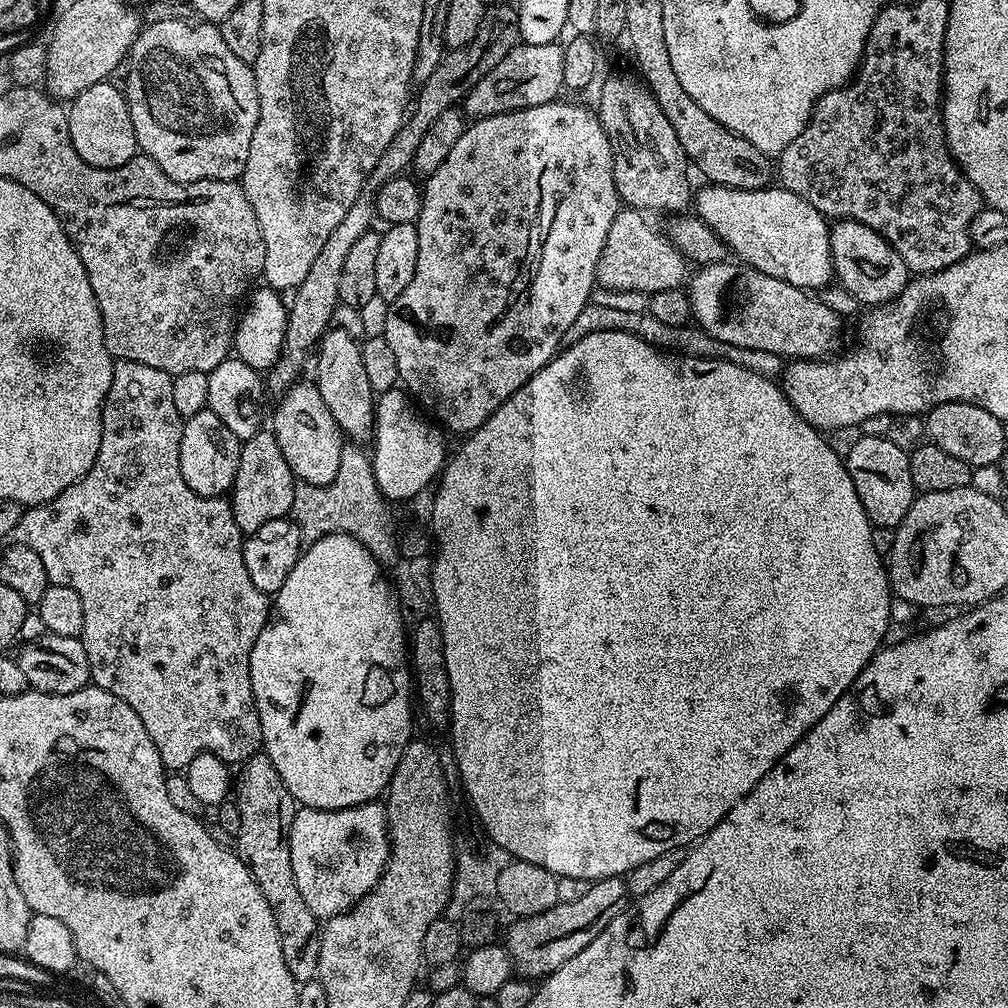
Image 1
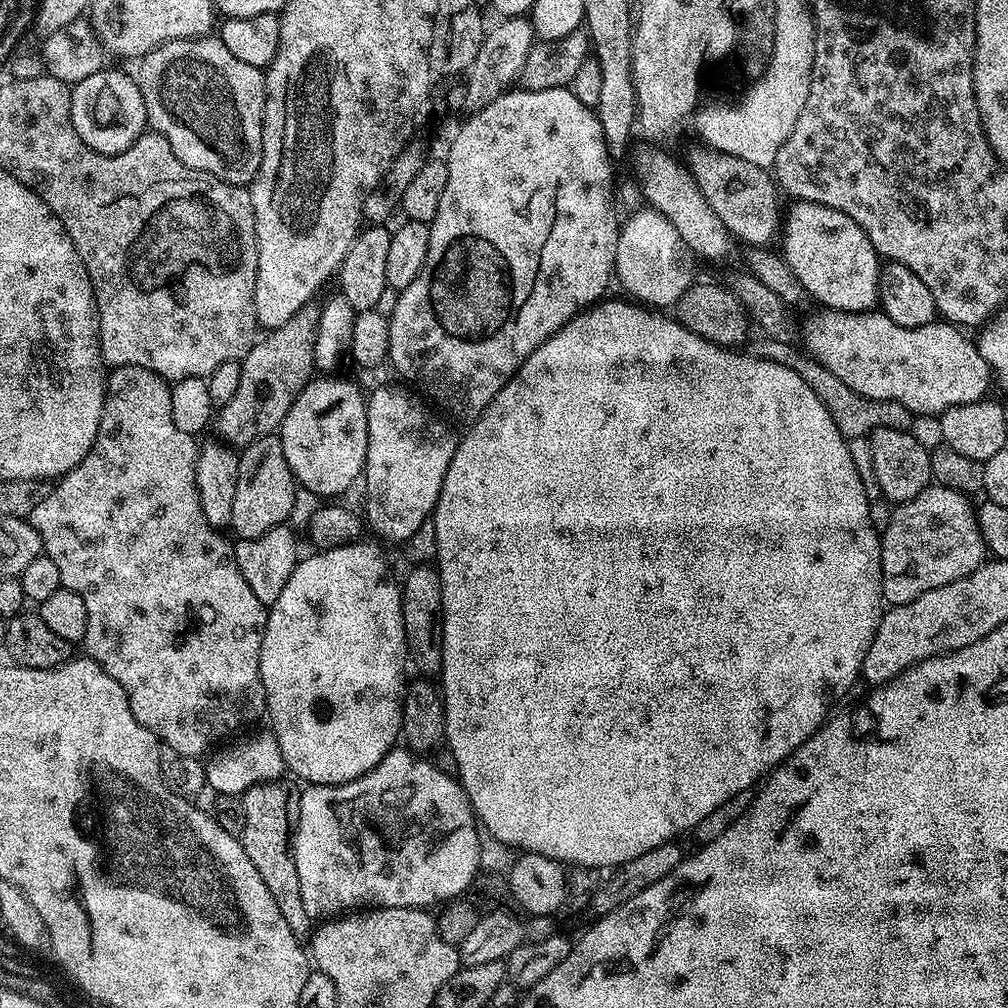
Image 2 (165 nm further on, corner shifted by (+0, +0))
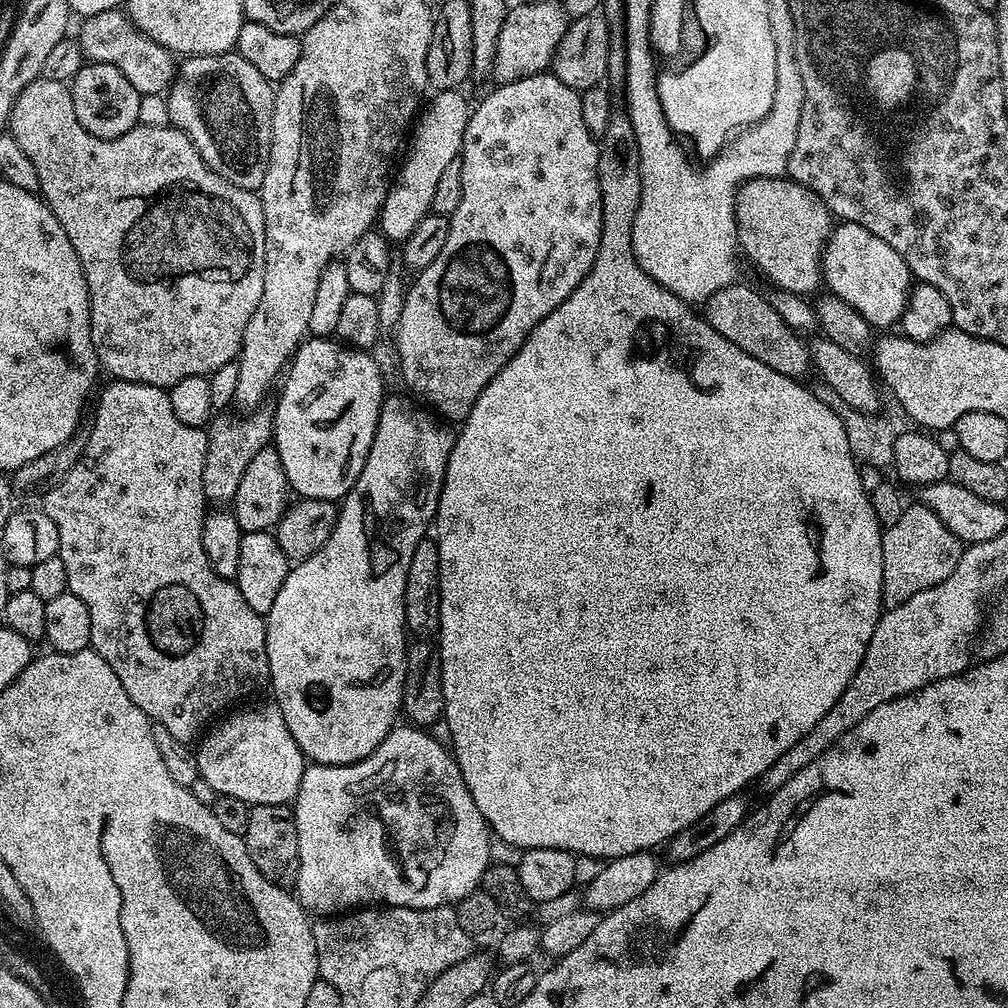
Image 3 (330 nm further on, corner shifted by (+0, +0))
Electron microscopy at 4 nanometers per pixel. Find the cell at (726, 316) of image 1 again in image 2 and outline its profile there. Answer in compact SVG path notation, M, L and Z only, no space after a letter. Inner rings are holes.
M816 310L812 317L802 324L802 348L805 353L846 382L850 390L868 400L901 403L917 416L939 417L941 412L966 402L985 399L989 395L990 369L980 354L980 349L963 336L961 329L947 322L933 322L926 326L907 328L898 326L882 310L870 312L833 312Z

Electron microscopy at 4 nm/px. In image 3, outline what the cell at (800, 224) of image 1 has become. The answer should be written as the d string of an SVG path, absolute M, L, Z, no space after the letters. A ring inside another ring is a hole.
M847 222L837 223L833 227L832 235L828 237L828 245L824 248L822 257L822 280L826 288L828 284L827 291L831 295L842 298L842 302L850 302L850 306L854 306L854 310L858 310L858 314L866 318L873 330L888 330L891 329L888 328L891 324L892 327L899 325L900 316L908 301L908 293L914 284L908 263L902 258L902 254L898 254L898 250L894 250L894 246L886 246L886 242L878 238L878 234L870 234L870 230Z

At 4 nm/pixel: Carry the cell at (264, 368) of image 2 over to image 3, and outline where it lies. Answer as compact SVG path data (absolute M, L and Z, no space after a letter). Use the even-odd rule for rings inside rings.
M261 406L255 410L249 411L247 414L236 414L240 416L224 415L228 414L217 415L206 428L208 434L208 445L206 446L206 466L202 470L202 486L204 487L204 499L212 506L228 506L235 501L236 495L238 494L238 482L242 482L242 474L246 474L246 466L250 466L250 458L254 458L254 454L258 454L258 450L269 447L270 441L274 436L274 412L271 407Z

